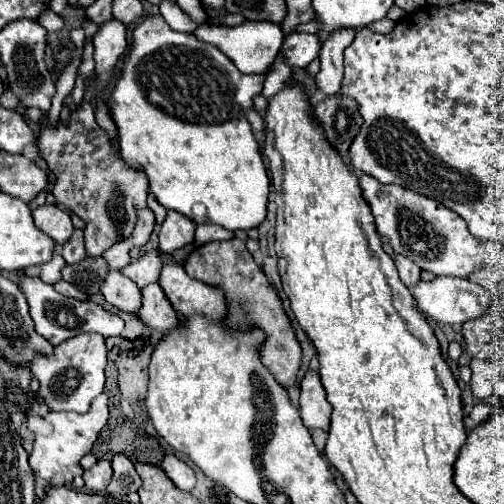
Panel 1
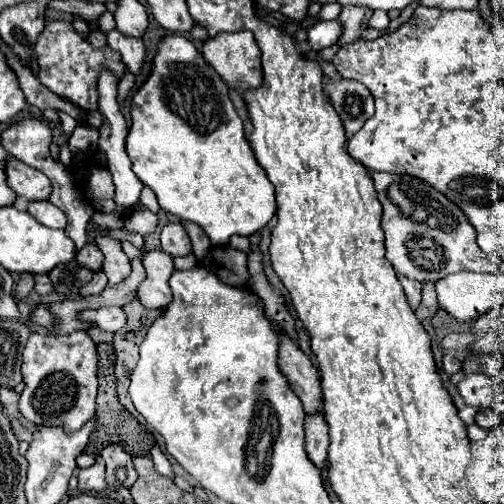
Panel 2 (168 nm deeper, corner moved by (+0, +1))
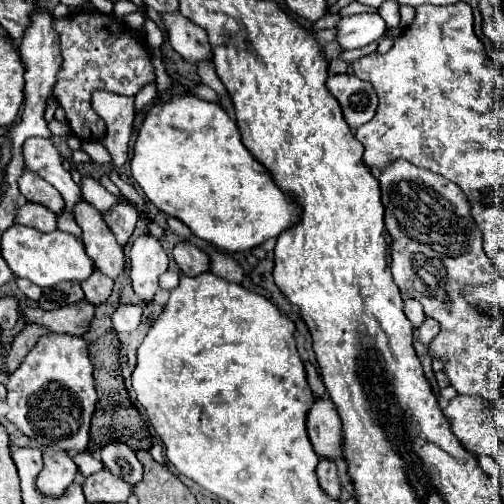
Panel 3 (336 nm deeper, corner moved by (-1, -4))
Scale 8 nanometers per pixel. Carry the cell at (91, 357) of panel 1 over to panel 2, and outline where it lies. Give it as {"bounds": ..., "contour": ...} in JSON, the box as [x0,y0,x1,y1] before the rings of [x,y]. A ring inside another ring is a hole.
{"bounds":[19,331,97,431],"contour":[[[75,331],[65,337],[31,333],[23,349],[23,381],[25,391],[19,399],[21,415],[41,425],[63,425],[67,431],[77,431],[95,415],[97,397],[97,345],[87,331]]]}

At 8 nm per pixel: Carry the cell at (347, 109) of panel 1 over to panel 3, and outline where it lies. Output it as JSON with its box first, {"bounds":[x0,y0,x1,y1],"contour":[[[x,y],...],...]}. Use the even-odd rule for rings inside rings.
{"bounds":[326,74,378,130],"contour":[[[334,74],[328,78],[326,86],[340,102],[344,118],[352,130],[374,118],[378,96],[370,82],[360,80],[354,74]]]}

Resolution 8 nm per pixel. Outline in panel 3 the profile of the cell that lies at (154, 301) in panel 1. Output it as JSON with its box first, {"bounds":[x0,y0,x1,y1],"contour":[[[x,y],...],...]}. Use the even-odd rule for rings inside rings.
{"bounds":[130,234,168,302],"contour":[[[152,234],[138,236],[130,250],[130,266],[134,292],[144,302],[150,302],[158,290],[158,276],[168,270],[168,256],[160,240]]]}

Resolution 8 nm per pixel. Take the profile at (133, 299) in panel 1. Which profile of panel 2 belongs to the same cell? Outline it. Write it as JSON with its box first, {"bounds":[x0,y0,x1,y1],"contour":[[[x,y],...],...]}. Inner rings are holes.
{"bounds":[95,237,131,285],"contour":[[[97,237],[95,243],[105,255],[103,269],[107,273],[109,285],[119,285],[131,273],[131,265],[129,265],[127,255],[121,251],[119,241],[115,241],[111,237]]]}

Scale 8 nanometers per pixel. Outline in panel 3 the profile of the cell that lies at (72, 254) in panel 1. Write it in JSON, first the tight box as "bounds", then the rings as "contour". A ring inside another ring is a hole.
{"bounds":[24,138,82,210],"contour":[[[30,138],[24,142],[24,160],[26,168],[44,178],[48,184],[52,184],[64,198],[66,210],[72,210],[72,206],[82,198],[80,188],[72,180],[70,172],[64,170],[60,152],[54,148],[52,140],[48,138]]]}

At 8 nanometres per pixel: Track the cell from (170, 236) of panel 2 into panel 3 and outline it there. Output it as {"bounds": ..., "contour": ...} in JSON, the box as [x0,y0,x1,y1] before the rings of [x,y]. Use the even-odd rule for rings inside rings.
{"bounds":[174,242,210,276],"contour":[[[180,242],[174,248],[174,258],[186,276],[198,276],[210,272],[210,256],[188,242]]]}

